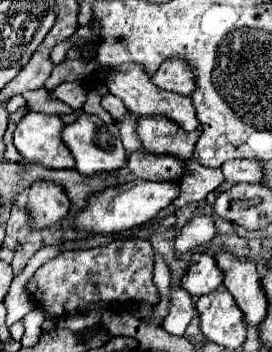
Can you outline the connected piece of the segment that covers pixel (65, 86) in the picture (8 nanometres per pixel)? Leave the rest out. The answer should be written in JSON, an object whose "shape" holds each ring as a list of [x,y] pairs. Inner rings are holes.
{"shape":[[[63,82],[55,90],[51,90],[49,96],[69,104],[73,110],[79,110],[87,100],[87,86],[85,82]]]}

